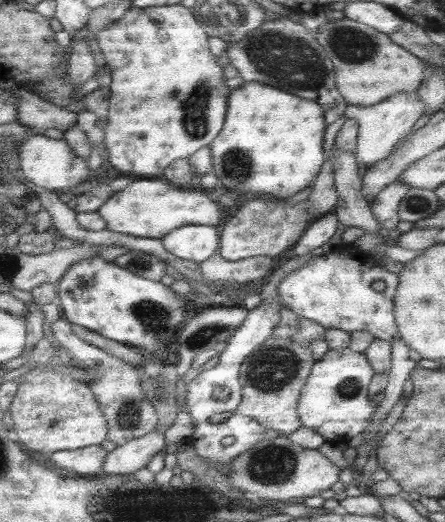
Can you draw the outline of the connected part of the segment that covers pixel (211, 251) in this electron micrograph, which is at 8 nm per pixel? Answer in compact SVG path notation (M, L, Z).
M185 225L162 237L164 249L186 261L200 263L218 253L220 227Z

